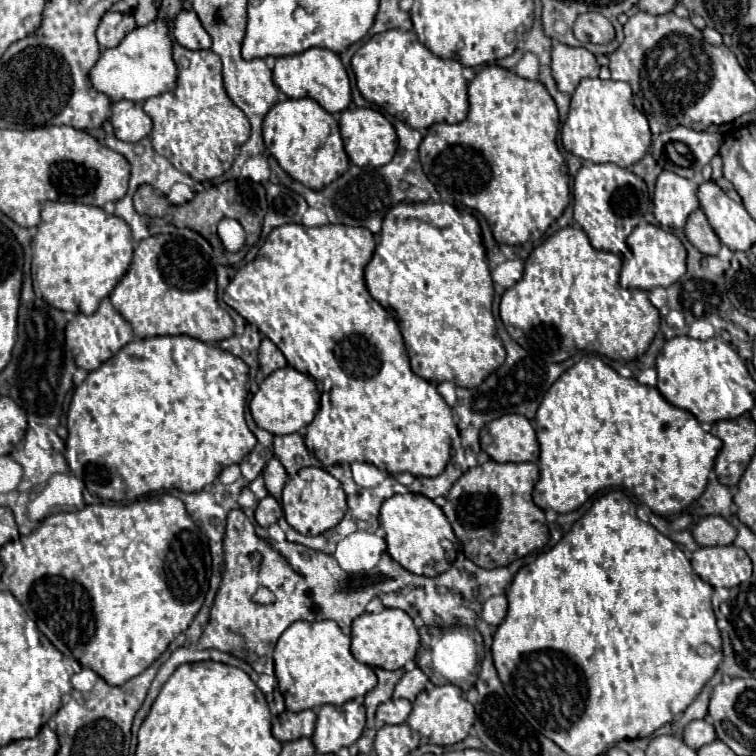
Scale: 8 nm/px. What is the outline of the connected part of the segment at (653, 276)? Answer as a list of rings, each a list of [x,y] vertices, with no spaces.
[[[638,224],[628,236],[628,252],[623,255],[620,272],[620,286],[623,288],[642,288],[652,290],[656,286],[670,286],[686,272],[686,248],[672,234],[652,224]]]

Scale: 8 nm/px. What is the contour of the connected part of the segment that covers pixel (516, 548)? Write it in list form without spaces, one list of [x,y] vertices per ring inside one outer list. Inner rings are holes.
[[[488,460],[482,466],[466,470],[450,488],[444,504],[444,514],[452,524],[452,530],[460,542],[462,552],[466,558],[470,558],[480,568],[498,568],[506,566],[518,558],[524,558],[526,554],[542,548],[548,542],[548,526],[544,520],[544,512],[532,502],[532,488],[538,480],[538,466],[530,462],[514,464],[498,464],[494,460]]]

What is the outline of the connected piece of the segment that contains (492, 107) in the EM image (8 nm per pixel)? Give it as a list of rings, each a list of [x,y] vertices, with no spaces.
[[[486,66],[482,72],[476,74],[476,78],[470,82],[468,86],[468,100],[470,100],[470,112],[466,116],[464,122],[458,124],[432,124],[428,128],[428,134],[424,136],[422,144],[420,144],[420,162],[424,166],[424,174],[428,176],[428,180],[438,188],[446,188],[456,202],[462,202],[464,206],[478,210],[480,214],[486,216],[486,220],[492,224],[492,234],[496,238],[498,244],[508,244],[508,246],[516,246],[516,244],[524,244],[528,242],[532,236],[540,236],[548,230],[548,226],[562,216],[564,208],[570,202],[570,188],[568,188],[568,166],[564,156],[560,154],[558,146],[556,146],[556,132],[558,132],[558,110],[556,104],[552,100],[552,96],[546,92],[546,88],[540,82],[532,82],[532,80],[524,80],[520,76],[516,76],[514,72],[502,68],[502,66]]]

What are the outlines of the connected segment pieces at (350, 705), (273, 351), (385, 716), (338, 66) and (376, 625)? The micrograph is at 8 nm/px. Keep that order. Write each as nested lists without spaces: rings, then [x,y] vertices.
[[[350,700],[342,706],[322,706],[316,716],[314,748],[320,754],[334,754],[344,746],[354,744],[366,724],[364,706]]]
[[[268,338],[262,340],[262,346],[260,346],[260,350],[258,350],[258,362],[260,362],[260,368],[262,368],[262,372],[264,372],[266,376],[268,376],[270,372],[274,372],[274,370],[280,370],[280,368],[288,366],[284,354],[282,354],[282,352],[274,346],[274,342],[268,340]]]
[[[388,700],[378,706],[376,720],[382,724],[402,724],[406,722],[408,714],[412,710],[412,704],[408,700]]]
[[[308,48],[302,54],[276,58],[276,66],[274,66],[272,74],[274,74],[274,84],[288,98],[312,98],[330,114],[346,110],[348,104],[351,103],[348,74],[340,62],[339,55],[332,50]]]
[[[384,608],[382,612],[364,612],[352,622],[352,654],[358,662],[372,668],[398,670],[416,656],[420,636],[412,618],[404,610]]]

